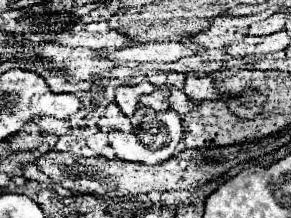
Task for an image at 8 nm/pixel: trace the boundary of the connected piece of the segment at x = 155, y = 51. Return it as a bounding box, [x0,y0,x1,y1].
[102,42,202,63]

